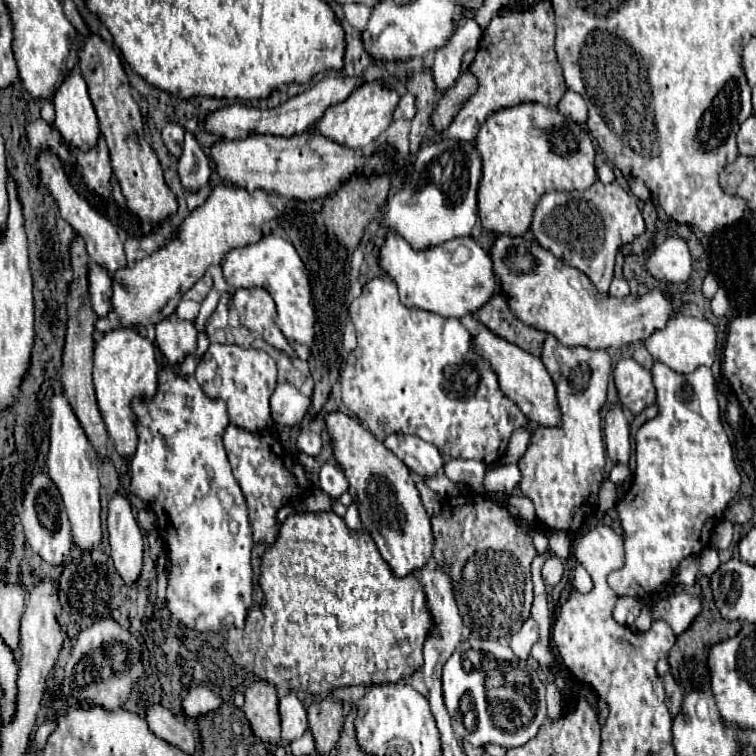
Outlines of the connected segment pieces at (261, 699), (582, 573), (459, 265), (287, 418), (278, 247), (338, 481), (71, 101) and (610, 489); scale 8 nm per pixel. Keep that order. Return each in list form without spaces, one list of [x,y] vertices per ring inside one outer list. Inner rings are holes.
[[[256,681],[244,691],[244,713],[254,735],[266,745],[280,743],[280,717],[276,689],[266,681]]]
[[[578,563],[576,569],[574,569],[574,587],[580,591],[580,593],[588,593],[592,589],[592,579],[590,575],[586,573],[586,569]]]
[[[390,233],[380,249],[382,269],[396,281],[400,301],[406,307],[418,307],[442,317],[464,317],[482,309],[498,291],[498,281],[492,271],[492,259],[472,237],[458,237],[422,253],[414,251],[402,237]],[[456,251],[466,251],[466,257],[456,257]]]
[[[290,383],[278,385],[270,397],[272,419],[276,425],[284,425],[284,427],[300,425],[310,409],[310,405],[312,405],[312,399],[308,395],[300,393]]]
[[[268,233],[258,243],[252,243],[246,247],[236,247],[226,253],[226,257],[222,261],[222,271],[224,271],[226,283],[234,289],[264,287],[276,303],[278,327],[284,333],[284,337],[294,345],[312,347],[316,313],[314,313],[314,305],[312,305],[310,281],[308,281],[308,273],[306,273],[302,259],[298,257],[296,249],[286,239],[282,239],[280,235]]]
[[[324,463],[318,473],[318,483],[320,489],[326,491],[332,497],[340,497],[344,491],[348,491],[348,479],[340,467]]]
[[[78,71],[68,73],[52,103],[56,109],[54,127],[62,133],[62,137],[80,151],[94,149],[100,139],[100,125],[88,97],[86,81]]]
[[[606,477],[600,485],[600,491],[598,491],[598,511],[604,515],[608,513],[614,505],[616,505],[616,497],[618,497],[618,489],[616,485]]]

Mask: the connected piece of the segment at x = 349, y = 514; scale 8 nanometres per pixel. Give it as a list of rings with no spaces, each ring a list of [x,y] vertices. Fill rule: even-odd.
[[[354,503],[348,507],[348,511],[346,511],[346,515],[344,515],[344,521],[346,521],[346,525],[348,525],[350,529],[354,529],[354,531],[360,531],[360,529],[362,529],[362,521],[360,521],[360,515],[358,515],[358,507],[356,507]]]

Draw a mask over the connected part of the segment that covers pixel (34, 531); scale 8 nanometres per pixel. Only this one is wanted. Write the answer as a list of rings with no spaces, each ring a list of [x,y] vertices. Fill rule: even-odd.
[[[38,473],[30,481],[30,485],[26,487],[22,525],[24,525],[26,541],[30,543],[30,547],[34,549],[34,553],[38,553],[52,567],[58,567],[58,565],[62,565],[66,561],[66,557],[70,555],[70,547],[72,547],[70,521],[68,521],[66,507],[64,507],[62,499],[60,499],[60,493],[58,493],[56,485],[44,473]]]

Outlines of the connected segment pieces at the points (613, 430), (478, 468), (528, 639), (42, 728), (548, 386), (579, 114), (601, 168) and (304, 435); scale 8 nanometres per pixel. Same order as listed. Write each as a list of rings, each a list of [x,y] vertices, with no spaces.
[[[610,403],[604,415],[604,441],[608,457],[614,463],[628,463],[630,459],[630,429],[620,403]]]
[[[450,459],[444,463],[444,473],[454,483],[474,485],[474,491],[480,493],[482,479],[486,473],[486,465],[482,461],[464,461],[464,459]]]
[[[524,623],[520,633],[514,634],[510,639],[510,647],[516,655],[520,655],[520,647],[530,649],[530,643],[538,641],[538,627],[536,623]]]
[[[44,719],[38,729],[36,729],[36,737],[34,737],[34,743],[38,749],[42,749],[42,745],[46,743],[46,737],[58,727],[58,719]]]
[[[480,325],[480,333],[472,339],[474,339],[476,351],[482,357],[486,357],[490,361],[492,369],[496,371],[502,393],[508,399],[512,399],[530,421],[534,421],[542,427],[560,427],[562,413],[560,413],[560,407],[558,407],[556,389],[554,389],[552,377],[548,375],[540,357],[534,357],[534,355],[526,353],[524,349],[518,349],[516,345],[510,345],[508,341],[502,341],[502,337],[498,337],[496,333],[490,333],[490,329],[486,329],[482,325]]]
[[[566,89],[566,93],[558,101],[558,111],[566,113],[566,117],[570,117],[578,123],[586,121],[586,103],[584,103],[582,95],[572,91],[572,89]]]
[[[598,161],[598,165],[596,165],[596,175],[598,175],[598,179],[600,179],[602,183],[612,183],[612,181],[614,181],[614,173],[612,173],[612,169],[610,169],[610,165],[608,165],[606,161]]]
[[[302,429],[302,431],[300,431],[300,435],[298,435],[298,449],[300,449],[300,451],[304,451],[306,455],[318,457],[318,453],[322,451],[320,435],[312,433],[310,429]]]

